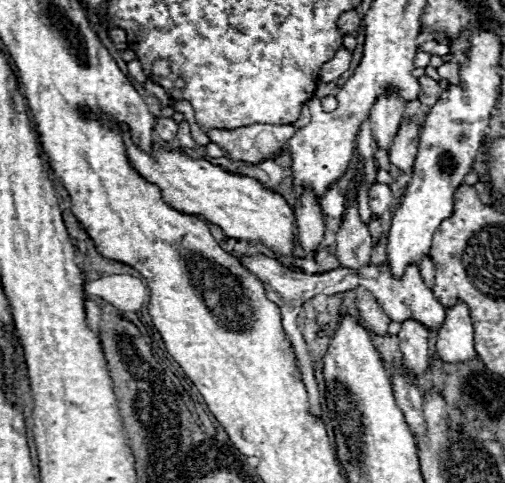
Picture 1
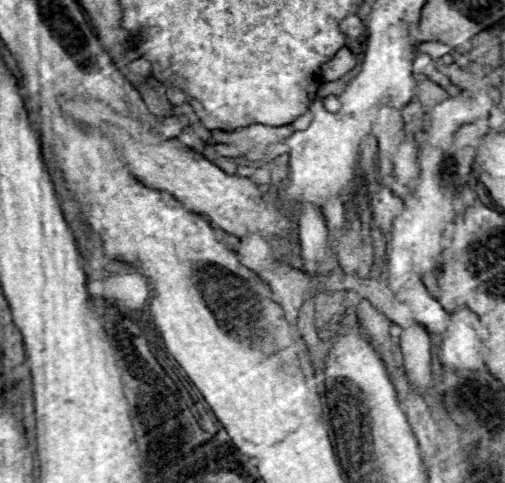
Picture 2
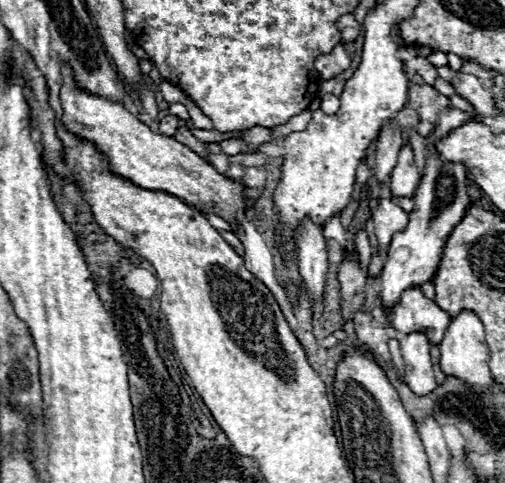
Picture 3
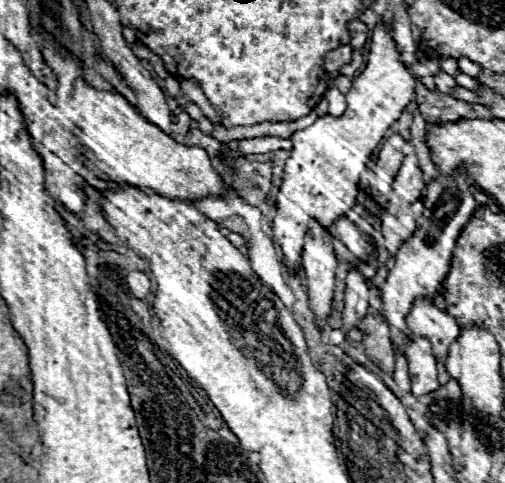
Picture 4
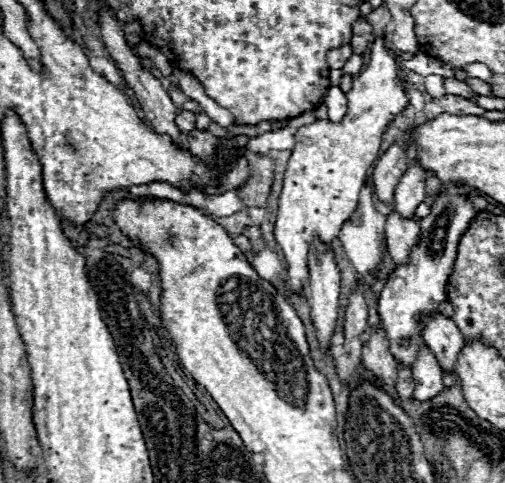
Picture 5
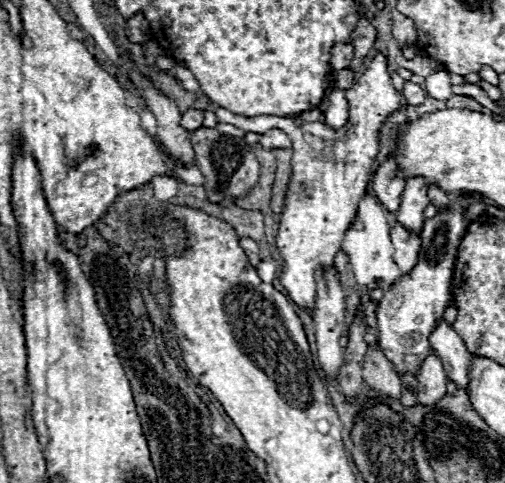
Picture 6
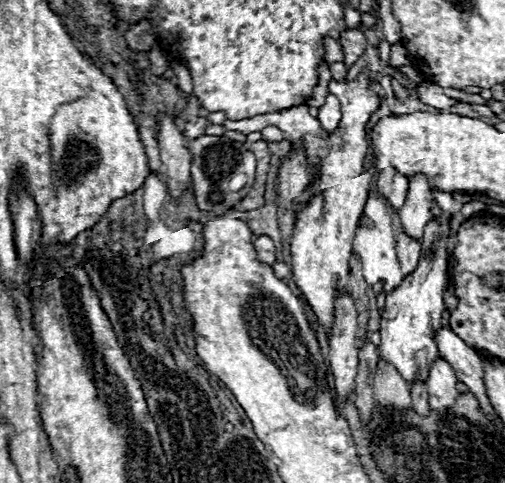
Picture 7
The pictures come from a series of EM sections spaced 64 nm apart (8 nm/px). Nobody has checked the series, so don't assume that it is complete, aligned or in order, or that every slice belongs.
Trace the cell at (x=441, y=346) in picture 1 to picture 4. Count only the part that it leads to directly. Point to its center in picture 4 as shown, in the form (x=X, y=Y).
(x=475, y=361)

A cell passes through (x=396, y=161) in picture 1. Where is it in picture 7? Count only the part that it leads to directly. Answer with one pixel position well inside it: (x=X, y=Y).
(x=415, y=216)

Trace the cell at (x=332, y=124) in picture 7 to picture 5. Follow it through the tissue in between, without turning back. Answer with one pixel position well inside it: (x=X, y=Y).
(x=336, y=101)

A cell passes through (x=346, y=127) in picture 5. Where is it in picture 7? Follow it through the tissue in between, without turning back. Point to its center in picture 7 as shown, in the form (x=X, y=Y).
(x=322, y=249)

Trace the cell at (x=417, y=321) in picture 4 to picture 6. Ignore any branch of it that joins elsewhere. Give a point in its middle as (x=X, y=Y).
(x=446, y=343)

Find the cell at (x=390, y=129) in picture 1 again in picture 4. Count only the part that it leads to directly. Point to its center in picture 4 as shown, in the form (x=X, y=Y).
(x=391, y=157)

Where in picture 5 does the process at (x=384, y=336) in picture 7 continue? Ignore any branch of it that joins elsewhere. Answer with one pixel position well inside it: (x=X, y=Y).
(x=416, y=290)

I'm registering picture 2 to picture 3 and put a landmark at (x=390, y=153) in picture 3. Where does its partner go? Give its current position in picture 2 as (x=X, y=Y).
(x=393, y=149)

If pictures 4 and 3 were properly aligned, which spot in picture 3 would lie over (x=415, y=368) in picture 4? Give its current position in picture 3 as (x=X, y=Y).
(x=415, y=370)

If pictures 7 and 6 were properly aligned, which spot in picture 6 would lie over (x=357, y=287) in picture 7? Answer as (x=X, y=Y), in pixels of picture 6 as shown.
(x=350, y=290)

